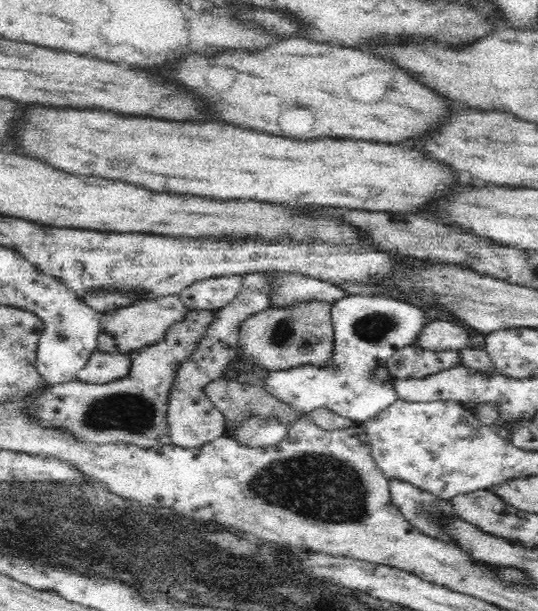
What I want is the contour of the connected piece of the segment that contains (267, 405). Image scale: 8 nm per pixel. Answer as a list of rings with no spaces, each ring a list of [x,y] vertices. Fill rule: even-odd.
[[[219,378],[205,386],[204,392],[215,407],[223,412],[224,418],[231,426],[239,426],[245,417],[278,417],[281,421],[290,421],[291,424],[299,419],[299,414],[293,412],[293,408],[269,394],[263,385],[227,382],[225,378]]]

